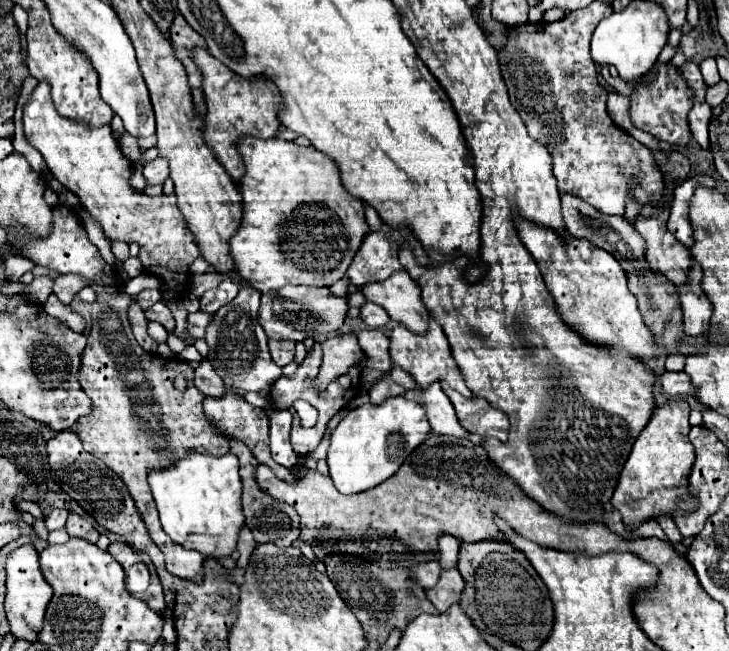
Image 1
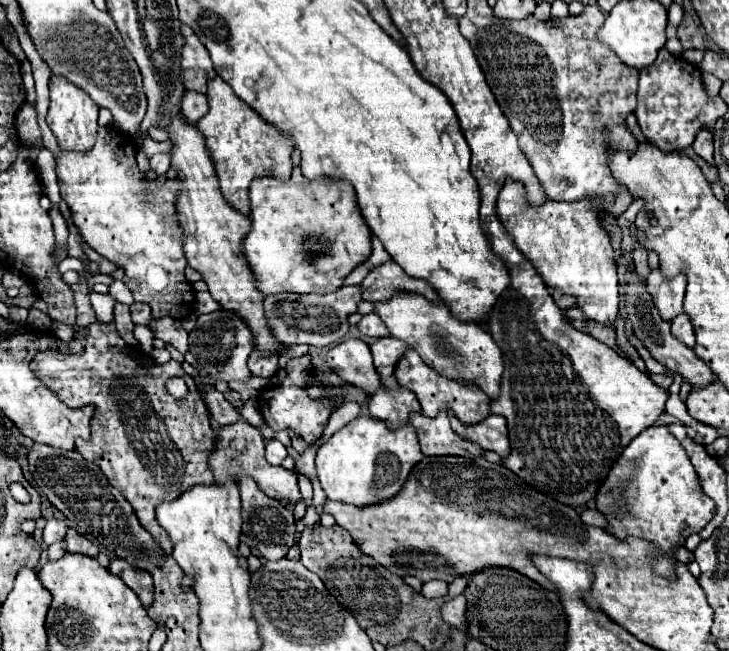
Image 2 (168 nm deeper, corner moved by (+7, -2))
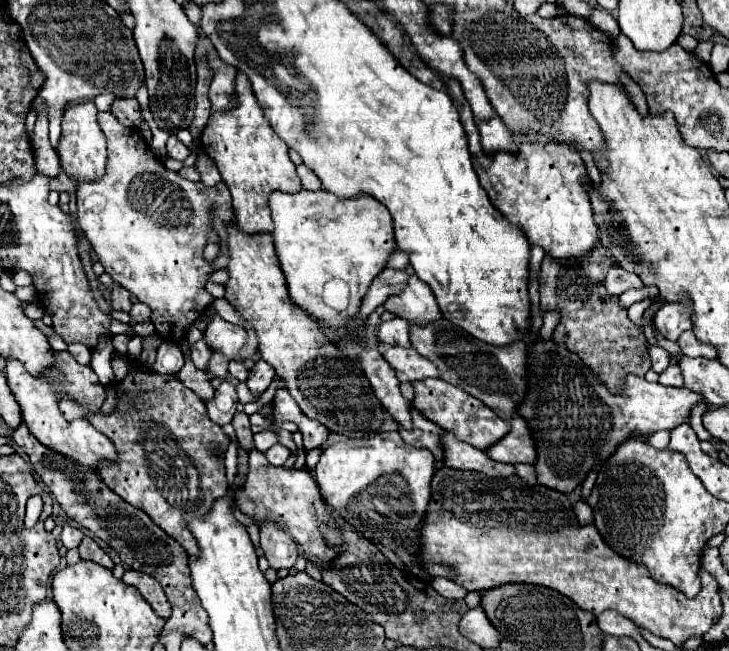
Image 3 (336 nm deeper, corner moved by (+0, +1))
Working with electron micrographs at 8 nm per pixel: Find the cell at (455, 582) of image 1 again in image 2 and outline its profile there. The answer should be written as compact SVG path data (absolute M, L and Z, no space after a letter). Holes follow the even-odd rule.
M456 595L454 599L448 599L442 607L440 613L444 617L444 621L452 627L458 627L464 631L464 611L466 611L466 599L464 595Z

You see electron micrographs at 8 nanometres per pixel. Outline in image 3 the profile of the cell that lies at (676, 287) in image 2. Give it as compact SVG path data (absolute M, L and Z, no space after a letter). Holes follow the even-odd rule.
M681 298L681 302L663 304L653 322L655 322L661 336L665 336L671 342L677 342L685 330L693 328L691 302L687 298Z

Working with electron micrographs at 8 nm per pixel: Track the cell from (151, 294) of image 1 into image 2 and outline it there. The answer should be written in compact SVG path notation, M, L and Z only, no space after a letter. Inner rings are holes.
M132 303L130 305L130 313L132 313L132 321L136 325L148 325L150 319L152 319L148 303Z

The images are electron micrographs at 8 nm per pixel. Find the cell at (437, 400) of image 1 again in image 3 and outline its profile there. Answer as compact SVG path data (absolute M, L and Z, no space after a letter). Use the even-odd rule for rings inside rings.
M449 432L443 436L443 450L445 450L445 466L451 466L455 470L471 470L485 476L513 476L515 468L511 464L501 464L491 460L485 452L471 448L467 442L455 440L455 436L449 436Z

